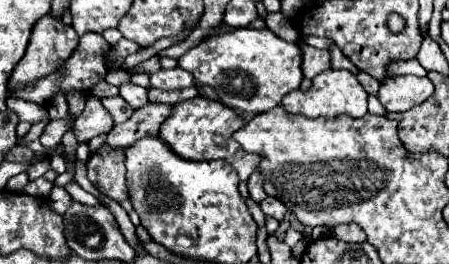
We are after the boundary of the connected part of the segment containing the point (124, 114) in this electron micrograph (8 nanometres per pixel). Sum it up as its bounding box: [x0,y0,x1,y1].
[101,95,133,123]

